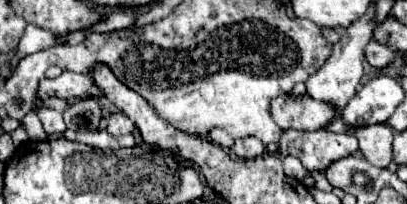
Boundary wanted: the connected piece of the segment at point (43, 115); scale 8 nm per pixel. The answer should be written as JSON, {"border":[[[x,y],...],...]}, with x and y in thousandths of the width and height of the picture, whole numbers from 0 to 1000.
{"border":[[[86,525],[86,554],[91,554],[91,574],[101,583],[101,603],[106,603],[106,642],[111,642],[115,662],[130,662],[130,652],[155,652],[155,642],[160,642],[155,564],[150,564],[150,554],[140,554],[135,534]]]}

